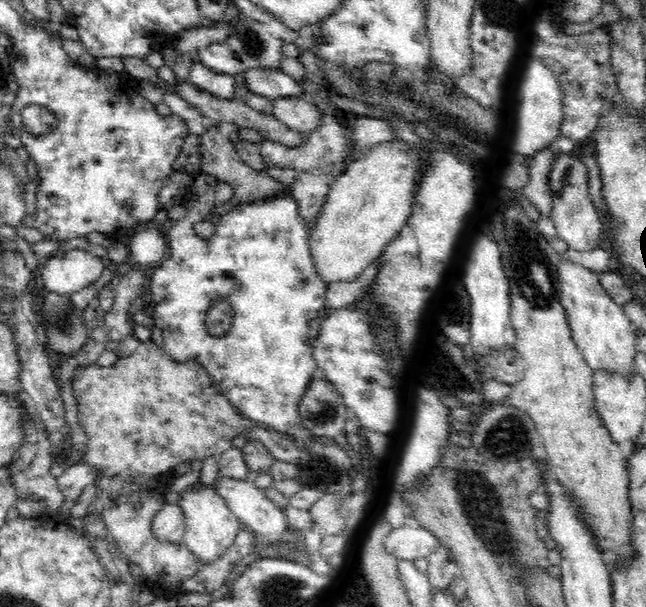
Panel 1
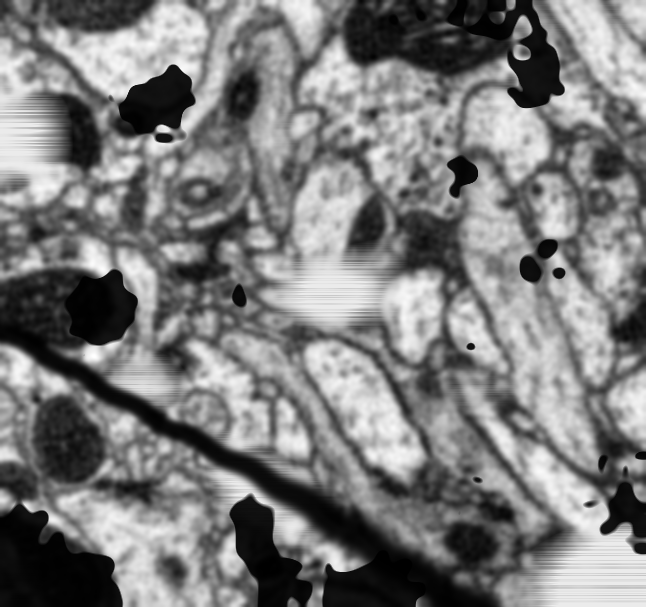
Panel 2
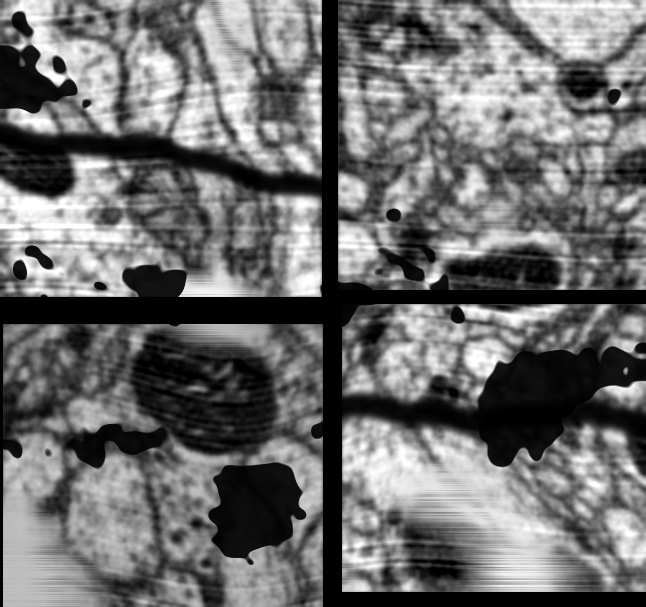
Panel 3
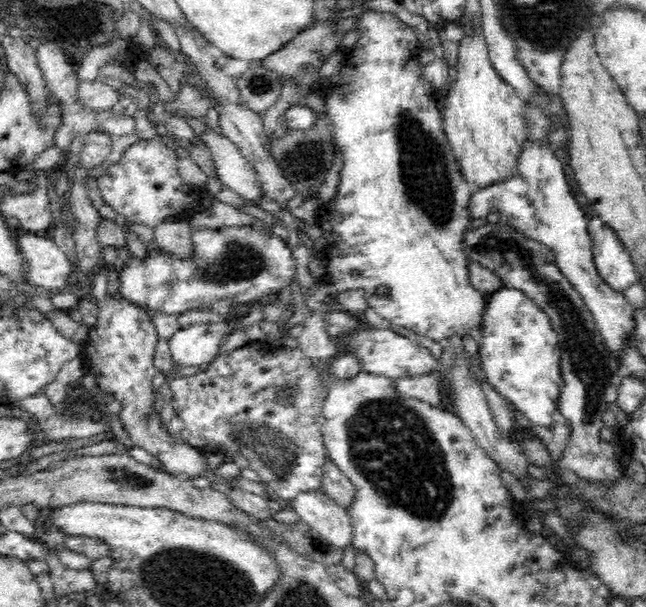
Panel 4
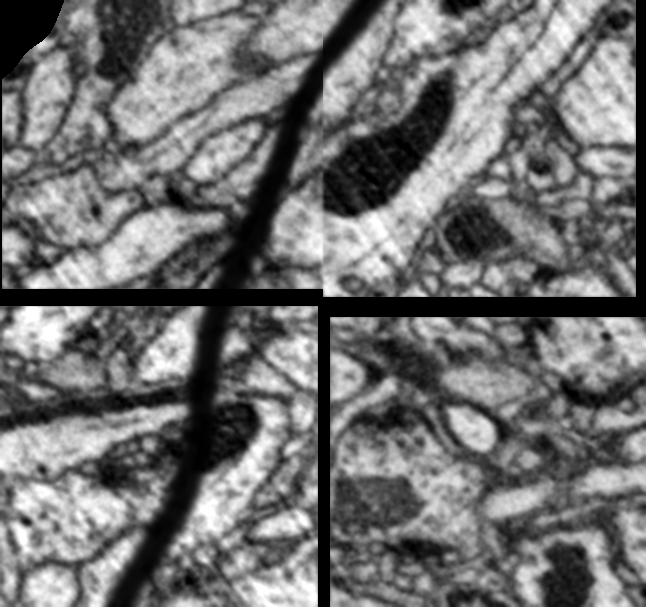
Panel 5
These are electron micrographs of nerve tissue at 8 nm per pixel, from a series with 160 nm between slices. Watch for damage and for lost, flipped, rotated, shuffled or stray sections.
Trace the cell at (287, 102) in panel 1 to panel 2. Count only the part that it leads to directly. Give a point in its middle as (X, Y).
(280, 268)

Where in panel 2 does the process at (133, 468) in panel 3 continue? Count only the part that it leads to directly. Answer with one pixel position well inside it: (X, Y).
(341, 233)

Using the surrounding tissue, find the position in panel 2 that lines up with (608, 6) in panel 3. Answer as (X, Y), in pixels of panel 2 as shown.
(156, 40)

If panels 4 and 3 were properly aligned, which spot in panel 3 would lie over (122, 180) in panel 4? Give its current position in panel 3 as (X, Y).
(443, 180)

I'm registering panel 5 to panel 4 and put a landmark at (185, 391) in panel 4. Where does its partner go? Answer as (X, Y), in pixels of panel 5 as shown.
(459, 491)

